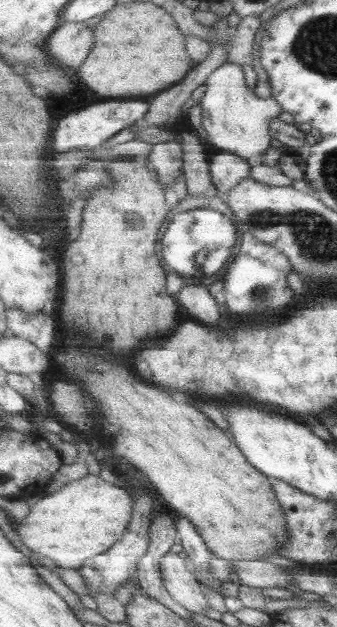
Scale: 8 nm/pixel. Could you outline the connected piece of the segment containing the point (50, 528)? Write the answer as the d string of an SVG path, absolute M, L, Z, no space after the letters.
M88 474L84 478L69 482L53 494L45 495L35 507L22 511L17 532L31 551L51 558L58 567L79 570L123 540L132 525L135 511L136 501L127 486L117 487L100 475Z

